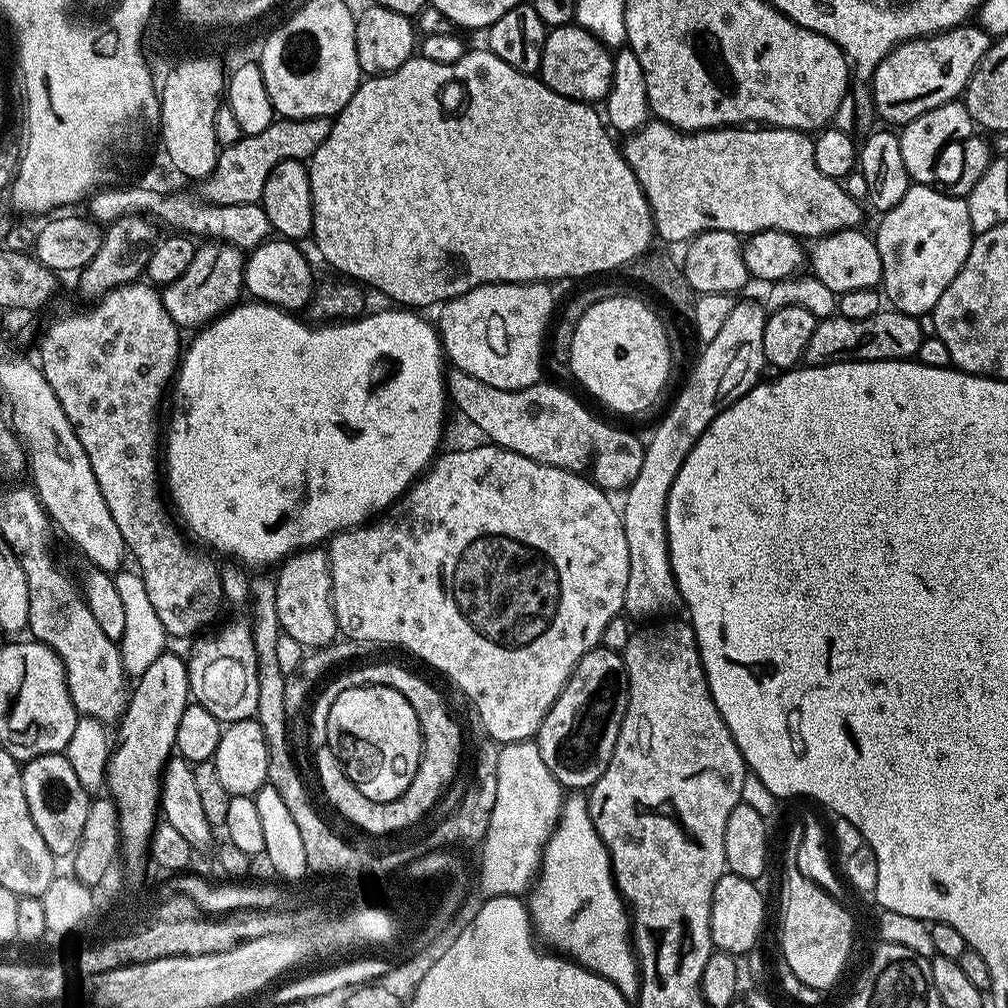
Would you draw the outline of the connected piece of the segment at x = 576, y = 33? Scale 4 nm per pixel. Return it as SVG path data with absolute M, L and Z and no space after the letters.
M573 22L551 29L544 37L539 79L571 100L603 101L611 88L613 53L598 37Z

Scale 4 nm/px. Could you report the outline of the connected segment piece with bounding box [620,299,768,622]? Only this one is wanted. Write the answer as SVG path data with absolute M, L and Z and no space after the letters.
M737 299L732 305L730 315L722 325L722 330L708 344L699 350L700 357L684 384L684 389L676 396L672 409L660 420L660 425L652 432L652 437L647 437L644 450L642 470L632 479L632 483L625 491L626 498L621 505L621 520L626 533L627 549L630 552L630 571L626 582L626 595L623 598L625 615L636 622L652 622L657 618L667 617L677 607L681 607L680 591L670 566L668 553L668 531L666 530L666 502L670 498L670 486L674 486L674 478L678 478L678 470L682 470L682 462L686 462L686 454L694 450L694 442L738 398L742 398L761 379L760 371L766 368L764 351L762 350L762 334L768 321L768 312L765 305L756 300Z

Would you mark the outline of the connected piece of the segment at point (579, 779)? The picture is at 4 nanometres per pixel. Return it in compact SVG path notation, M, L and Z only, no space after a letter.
M597 646L578 662L534 737L542 762L568 790L588 790L602 778L628 709L628 671L619 652Z

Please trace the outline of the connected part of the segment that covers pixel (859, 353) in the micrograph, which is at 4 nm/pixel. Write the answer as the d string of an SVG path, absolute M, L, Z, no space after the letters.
M881 310L865 320L833 314L817 319L810 342L806 342L804 360L811 366L841 364L847 360L907 360L915 357L925 340L921 321L915 316L895 310Z

